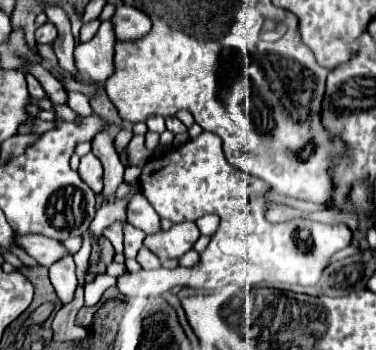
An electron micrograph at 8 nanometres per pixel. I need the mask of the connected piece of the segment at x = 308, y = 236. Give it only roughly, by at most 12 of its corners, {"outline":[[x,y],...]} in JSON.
{"outline":[[211,132],[143,166],[161,218],[221,218],[193,268],[117,280],[125,296],[315,286],[347,226],[265,220],[259,178]]}

